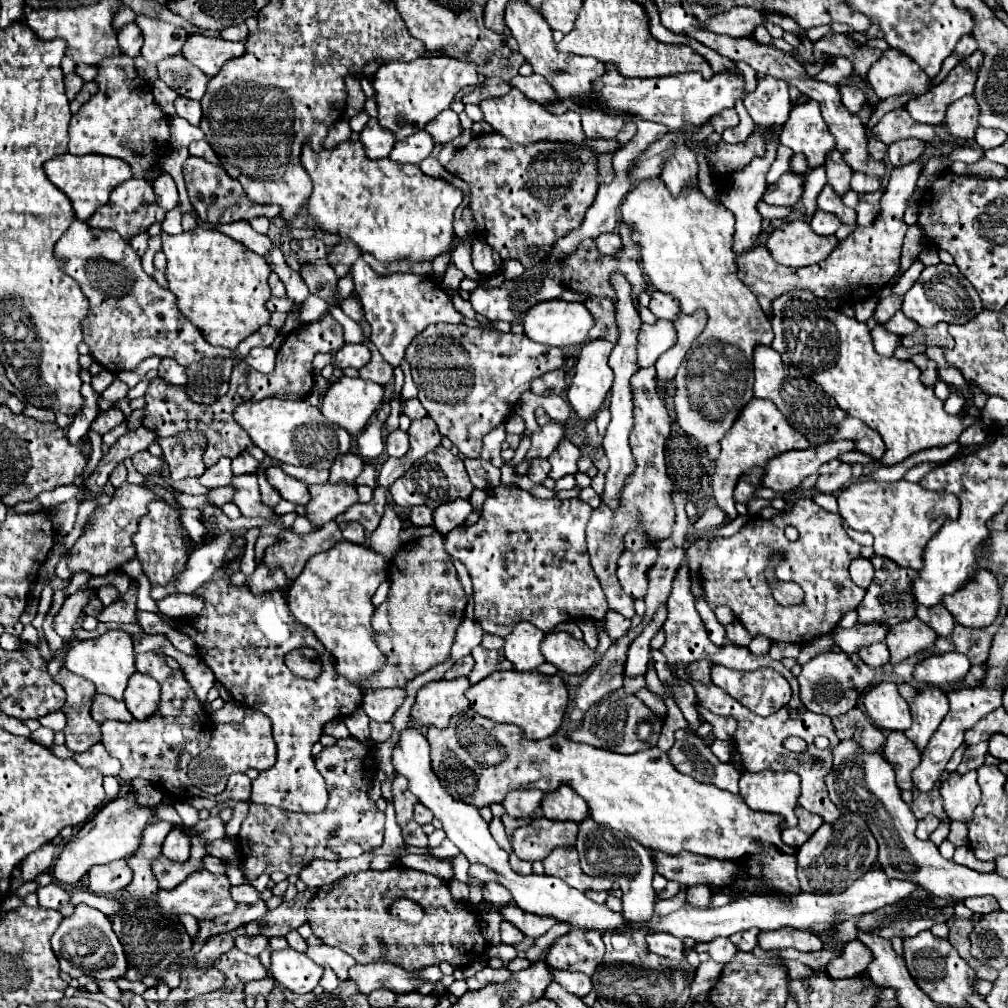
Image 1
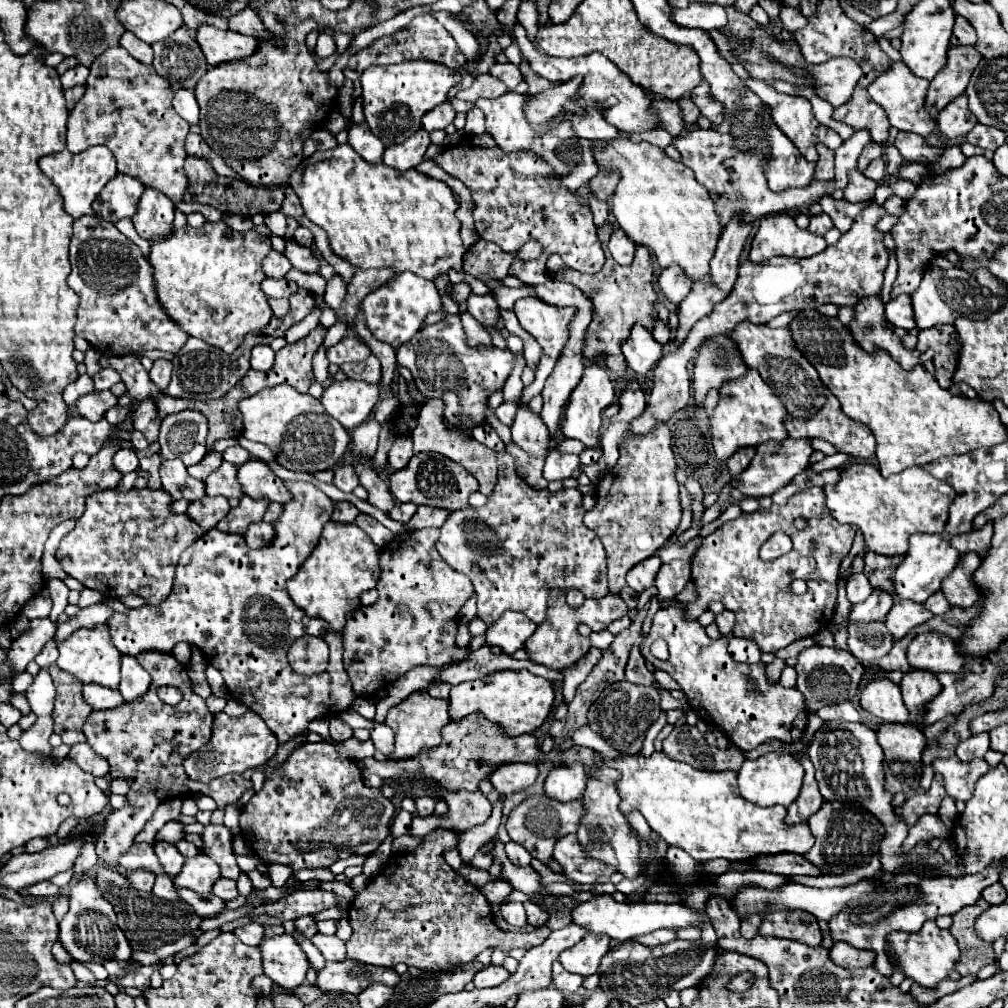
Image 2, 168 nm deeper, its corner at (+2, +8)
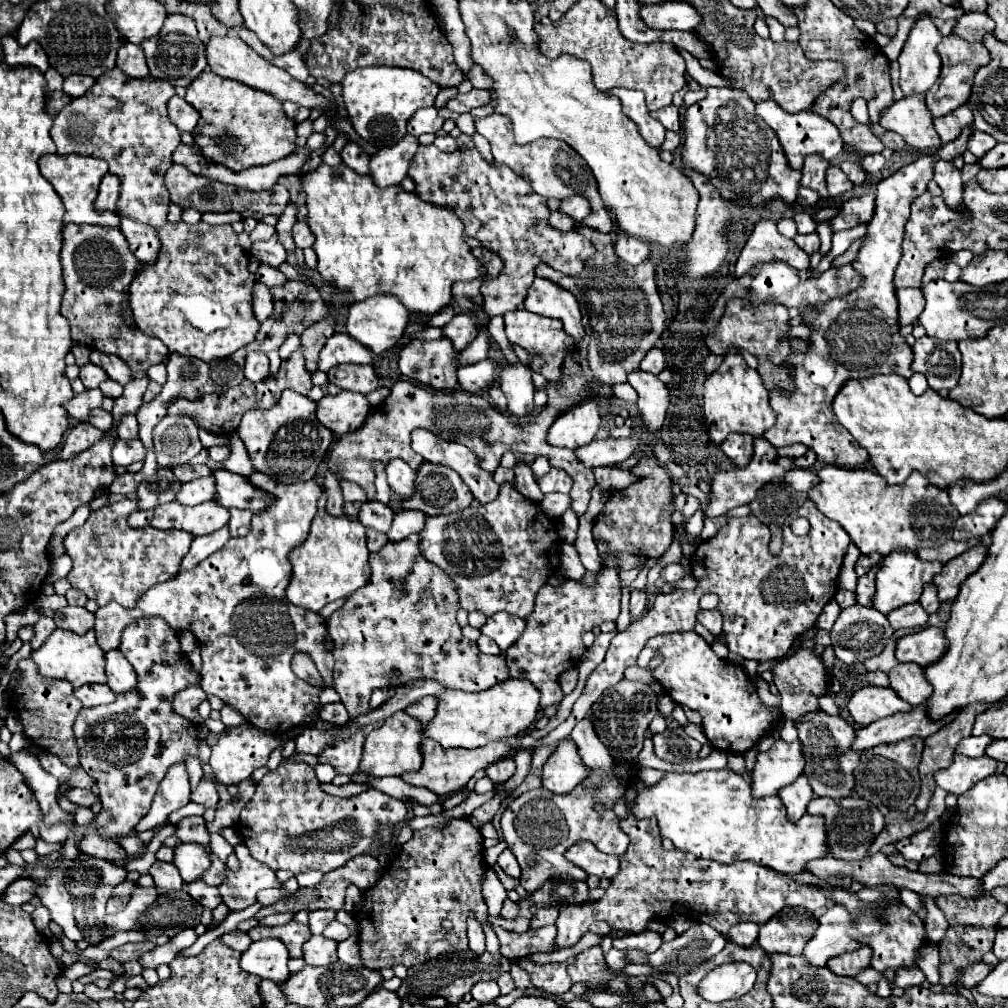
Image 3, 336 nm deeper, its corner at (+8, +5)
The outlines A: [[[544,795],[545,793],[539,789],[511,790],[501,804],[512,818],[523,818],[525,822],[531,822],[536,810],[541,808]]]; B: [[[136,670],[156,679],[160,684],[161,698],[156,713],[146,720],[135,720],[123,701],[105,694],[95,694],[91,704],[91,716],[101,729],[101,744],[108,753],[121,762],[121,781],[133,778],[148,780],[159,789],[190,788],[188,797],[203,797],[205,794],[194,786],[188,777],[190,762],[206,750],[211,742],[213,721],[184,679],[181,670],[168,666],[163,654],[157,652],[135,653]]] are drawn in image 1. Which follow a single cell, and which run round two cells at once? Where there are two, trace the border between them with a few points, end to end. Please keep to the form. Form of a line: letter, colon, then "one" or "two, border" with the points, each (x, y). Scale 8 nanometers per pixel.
A: one
B: two, border (133, 719), (127, 721), (107, 719), (100, 724)

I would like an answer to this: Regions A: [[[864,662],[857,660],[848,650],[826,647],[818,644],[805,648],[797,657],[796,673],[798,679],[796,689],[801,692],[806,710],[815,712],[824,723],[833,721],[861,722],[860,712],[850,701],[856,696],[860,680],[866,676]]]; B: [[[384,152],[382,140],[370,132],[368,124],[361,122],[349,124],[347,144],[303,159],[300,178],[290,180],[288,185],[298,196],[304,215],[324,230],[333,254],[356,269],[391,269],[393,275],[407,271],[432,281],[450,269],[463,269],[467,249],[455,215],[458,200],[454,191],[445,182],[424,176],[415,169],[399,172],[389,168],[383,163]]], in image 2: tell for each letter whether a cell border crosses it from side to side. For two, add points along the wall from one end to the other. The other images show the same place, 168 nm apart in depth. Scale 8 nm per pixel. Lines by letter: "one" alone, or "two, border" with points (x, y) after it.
A: two, border (849, 701), (824, 705), (815, 712)
B: two, border (347, 142), (367, 162), (382, 163)

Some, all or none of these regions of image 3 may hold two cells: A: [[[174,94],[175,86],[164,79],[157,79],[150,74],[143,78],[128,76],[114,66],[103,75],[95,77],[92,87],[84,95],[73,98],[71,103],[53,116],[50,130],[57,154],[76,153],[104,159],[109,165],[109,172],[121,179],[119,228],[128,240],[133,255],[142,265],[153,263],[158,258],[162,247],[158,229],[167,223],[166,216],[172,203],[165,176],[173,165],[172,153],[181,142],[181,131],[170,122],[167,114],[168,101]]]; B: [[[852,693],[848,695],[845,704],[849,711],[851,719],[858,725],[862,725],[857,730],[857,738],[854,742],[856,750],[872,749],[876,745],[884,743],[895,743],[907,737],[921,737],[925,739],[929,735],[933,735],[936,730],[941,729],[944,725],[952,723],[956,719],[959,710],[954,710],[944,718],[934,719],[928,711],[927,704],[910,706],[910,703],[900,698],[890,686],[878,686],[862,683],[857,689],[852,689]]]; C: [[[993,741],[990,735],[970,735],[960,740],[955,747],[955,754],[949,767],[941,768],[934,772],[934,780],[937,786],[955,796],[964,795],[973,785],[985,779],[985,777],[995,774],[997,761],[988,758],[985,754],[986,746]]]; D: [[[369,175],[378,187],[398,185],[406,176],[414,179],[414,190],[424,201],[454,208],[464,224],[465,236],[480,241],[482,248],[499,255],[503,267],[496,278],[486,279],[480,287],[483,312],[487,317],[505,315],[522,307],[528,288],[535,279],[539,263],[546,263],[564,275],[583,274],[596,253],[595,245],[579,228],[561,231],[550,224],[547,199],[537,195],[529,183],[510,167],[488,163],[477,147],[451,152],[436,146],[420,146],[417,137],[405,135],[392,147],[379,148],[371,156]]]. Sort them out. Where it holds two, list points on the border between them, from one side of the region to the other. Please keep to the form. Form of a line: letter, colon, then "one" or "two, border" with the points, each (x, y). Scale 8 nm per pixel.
A: two, border (120, 216), (129, 215), (141, 222), (146, 222), (157, 230)
B: two, border (911, 707), (906, 711), (890, 714), (863, 726)
C: two, border (955, 753), (958, 752), (971, 757), (985, 754)
D: two, border (420, 146), (415, 151), (414, 157), (411, 160), (407, 170), (408, 175)

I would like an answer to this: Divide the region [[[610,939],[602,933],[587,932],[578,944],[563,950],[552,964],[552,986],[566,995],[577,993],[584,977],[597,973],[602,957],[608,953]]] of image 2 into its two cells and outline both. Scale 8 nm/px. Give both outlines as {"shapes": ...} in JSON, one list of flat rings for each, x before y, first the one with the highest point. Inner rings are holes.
{"shapes":[[[587,932,586,936,559,954,558,961,567,972,583,977,597,973,602,957,608,953,610,939,602,933]],[[558,959,552,964,551,979,553,987,564,994,577,993,584,983,584,977,567,972]]]}

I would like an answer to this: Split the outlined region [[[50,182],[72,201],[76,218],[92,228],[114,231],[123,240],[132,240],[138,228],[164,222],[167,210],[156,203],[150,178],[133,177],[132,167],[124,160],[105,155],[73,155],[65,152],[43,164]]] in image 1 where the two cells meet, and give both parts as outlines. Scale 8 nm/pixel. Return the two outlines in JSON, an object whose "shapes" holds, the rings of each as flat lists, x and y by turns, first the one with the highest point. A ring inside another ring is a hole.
{"shapes":[[[65,152,43,164,50,182,72,201,73,212,81,221,88,221,96,210,108,203,112,190,133,178,132,167,124,160,105,155,73,155]],[[136,178,116,186,109,195,108,203,96,210,87,224,102,231,114,231,123,240,132,240,138,234,138,228,148,228,152,224,164,222,167,210,156,203,156,196,150,178]]]}

